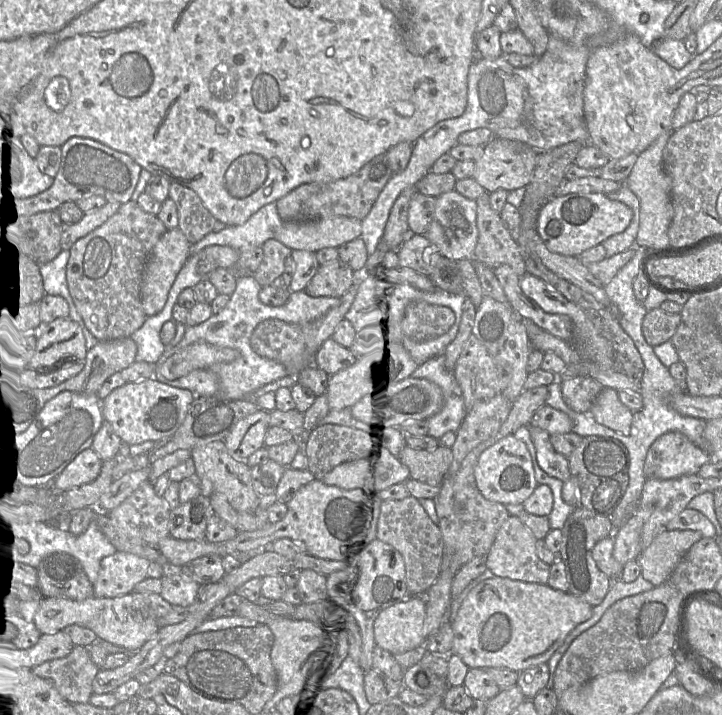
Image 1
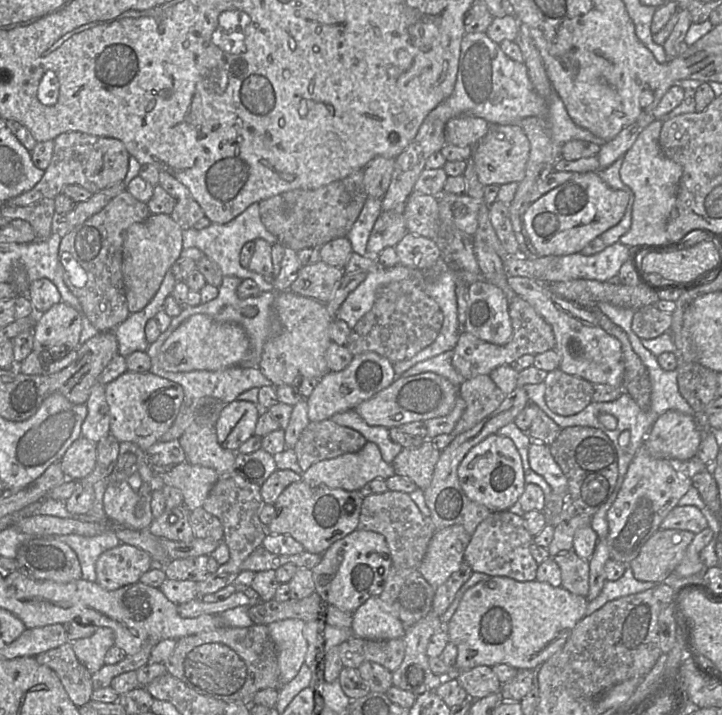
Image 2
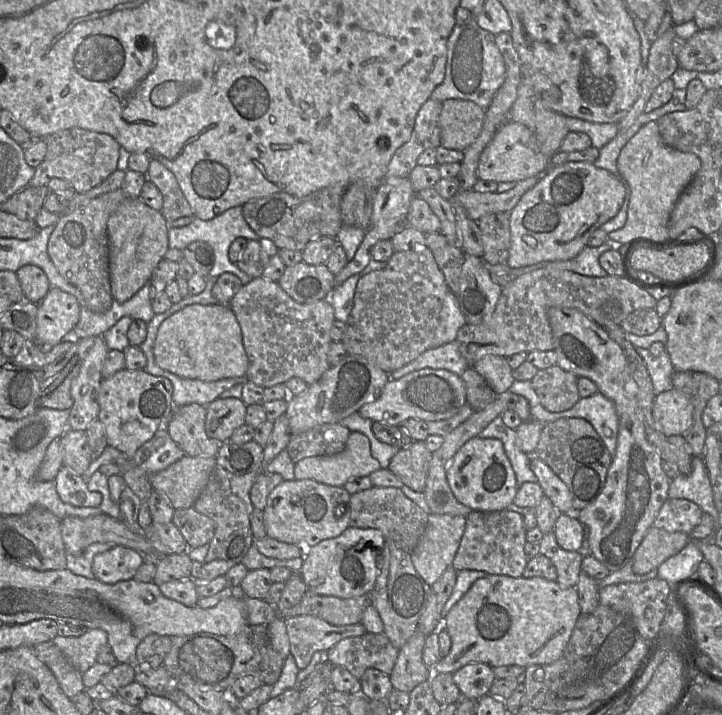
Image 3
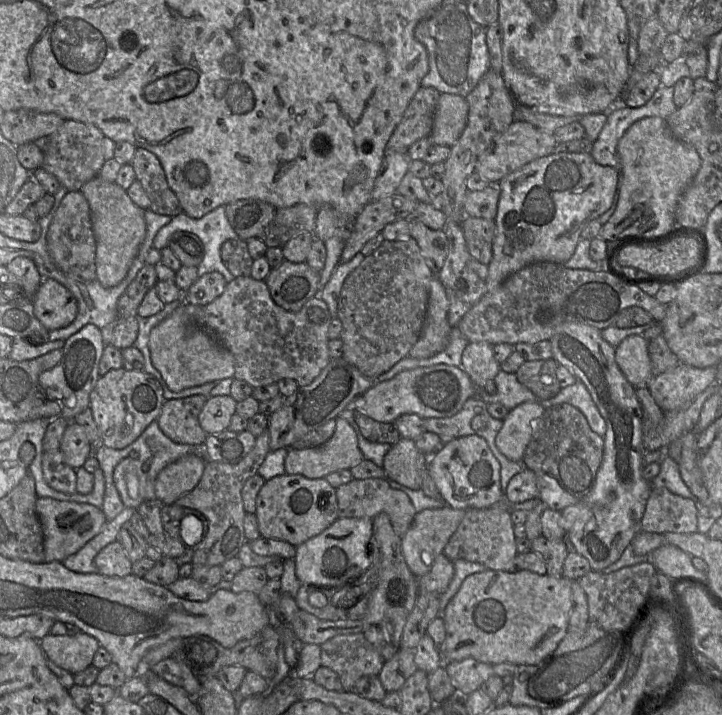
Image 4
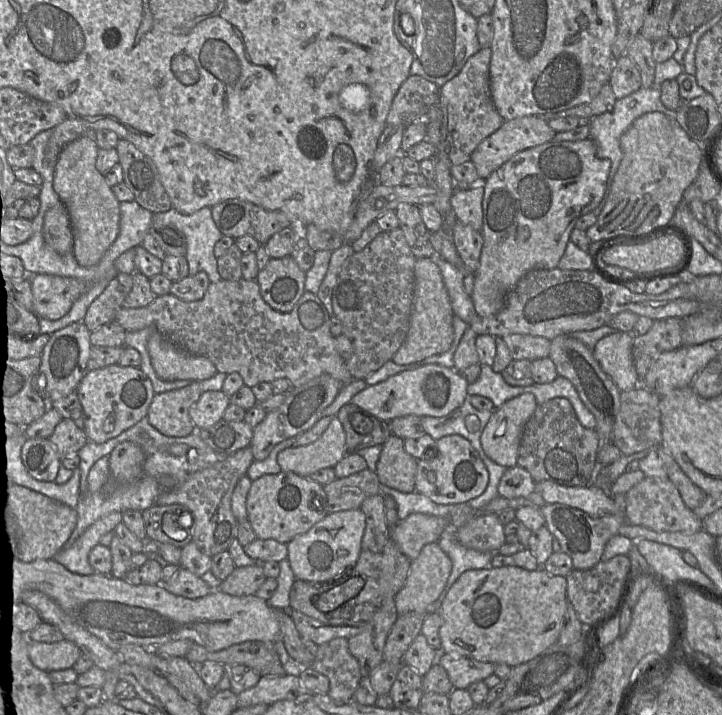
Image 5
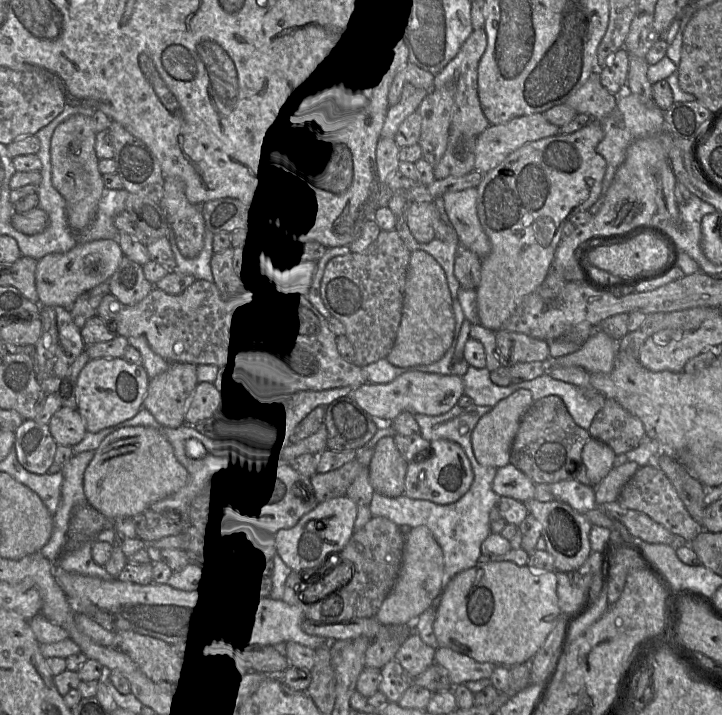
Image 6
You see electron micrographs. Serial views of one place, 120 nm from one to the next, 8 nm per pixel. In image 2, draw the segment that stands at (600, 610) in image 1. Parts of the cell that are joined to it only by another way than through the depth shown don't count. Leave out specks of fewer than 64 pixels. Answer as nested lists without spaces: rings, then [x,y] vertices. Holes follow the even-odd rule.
[[[629,564],[621,578],[614,581],[606,580],[597,597],[590,601],[588,600],[585,614],[592,614],[611,600],[649,590],[657,584],[651,581],[640,581],[636,579]]]

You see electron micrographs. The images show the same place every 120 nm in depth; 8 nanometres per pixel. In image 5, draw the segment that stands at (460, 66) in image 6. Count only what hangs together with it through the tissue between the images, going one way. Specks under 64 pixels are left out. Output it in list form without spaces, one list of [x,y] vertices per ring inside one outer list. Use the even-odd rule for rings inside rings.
[[[482,47],[454,78],[440,87],[438,106],[442,111],[442,123],[439,152],[449,168],[471,160],[477,146],[505,122],[491,97],[490,61],[491,49]]]

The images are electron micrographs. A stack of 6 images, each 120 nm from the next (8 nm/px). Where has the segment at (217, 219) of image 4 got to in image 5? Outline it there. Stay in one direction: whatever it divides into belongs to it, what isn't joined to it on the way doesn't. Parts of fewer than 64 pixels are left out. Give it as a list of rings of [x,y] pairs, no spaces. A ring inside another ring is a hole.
[[[211,207],[185,215],[171,208],[167,212],[152,215],[156,227],[167,226],[181,232],[186,240],[189,275],[205,272],[210,282],[218,282],[221,276],[213,249],[223,236],[212,219]]]

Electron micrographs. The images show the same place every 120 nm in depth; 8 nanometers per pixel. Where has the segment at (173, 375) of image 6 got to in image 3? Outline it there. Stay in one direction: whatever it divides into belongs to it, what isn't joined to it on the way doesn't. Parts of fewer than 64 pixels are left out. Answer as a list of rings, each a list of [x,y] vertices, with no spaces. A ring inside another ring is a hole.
[[[191,403],[176,407],[167,422],[170,437],[187,456],[215,458],[217,455],[222,442],[207,435],[206,413],[205,406]]]

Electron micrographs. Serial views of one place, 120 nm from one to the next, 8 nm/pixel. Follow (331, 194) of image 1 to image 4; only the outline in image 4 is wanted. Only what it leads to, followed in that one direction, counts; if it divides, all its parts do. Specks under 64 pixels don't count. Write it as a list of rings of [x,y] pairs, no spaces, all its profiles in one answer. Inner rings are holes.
[[[244,199],[227,204],[225,211],[229,224],[240,240],[258,238],[268,247],[282,248],[287,241],[296,235],[302,232],[314,232],[318,208],[316,205],[304,203],[276,208],[261,200]]]

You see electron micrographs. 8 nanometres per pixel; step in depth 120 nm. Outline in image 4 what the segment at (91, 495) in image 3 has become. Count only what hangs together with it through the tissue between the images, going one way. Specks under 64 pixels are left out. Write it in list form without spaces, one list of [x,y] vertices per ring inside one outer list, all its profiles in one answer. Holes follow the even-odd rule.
[[[61,449],[43,452],[41,464],[44,479],[50,487],[66,494],[77,493],[76,469],[66,462]]]

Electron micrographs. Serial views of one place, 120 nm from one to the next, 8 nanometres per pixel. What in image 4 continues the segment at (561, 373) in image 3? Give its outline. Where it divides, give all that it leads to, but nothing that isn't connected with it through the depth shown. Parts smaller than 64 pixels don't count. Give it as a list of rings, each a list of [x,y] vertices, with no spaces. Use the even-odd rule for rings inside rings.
[[[554,359],[524,361],[515,375],[536,397],[550,399],[561,390],[556,377],[557,367],[558,363]]]

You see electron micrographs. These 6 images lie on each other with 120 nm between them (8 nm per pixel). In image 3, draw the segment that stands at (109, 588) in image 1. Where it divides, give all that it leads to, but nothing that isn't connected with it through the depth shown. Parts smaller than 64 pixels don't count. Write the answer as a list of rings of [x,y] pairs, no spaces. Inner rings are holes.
[[[122,546],[96,554],[92,562],[95,578],[106,584],[134,579],[139,567],[144,563],[144,554]]]

